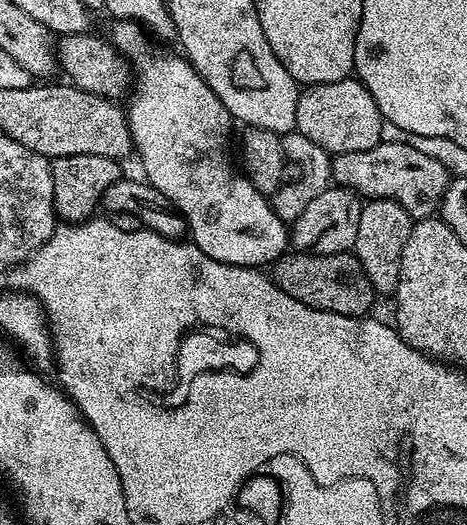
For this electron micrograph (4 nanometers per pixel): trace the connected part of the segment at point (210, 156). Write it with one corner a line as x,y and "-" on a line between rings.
119,20
114,25
109,41
130,59
135,69
131,103
126,103
125,113
137,158
139,154
147,173
146,181
175,205
187,221
190,241
205,256
252,268
266,267
266,262
275,263
288,253
289,226
280,220
270,201
240,167
231,163
227,151
233,127
230,112
186,57
154,54
147,47
144,27
138,23

